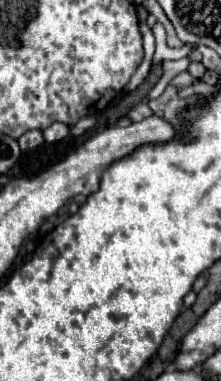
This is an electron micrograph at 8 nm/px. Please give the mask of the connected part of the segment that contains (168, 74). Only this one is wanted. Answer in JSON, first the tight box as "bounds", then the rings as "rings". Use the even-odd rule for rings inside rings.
{"bounds":[148,56,191,101],"rings":[[[188,56],[175,61],[162,61],[162,77],[154,86],[154,88],[148,93],[148,101],[150,101],[150,99],[154,99],[154,97],[158,97],[158,95],[161,95],[165,91],[167,83],[170,82],[179,73],[186,71],[190,63],[191,60]]]}

